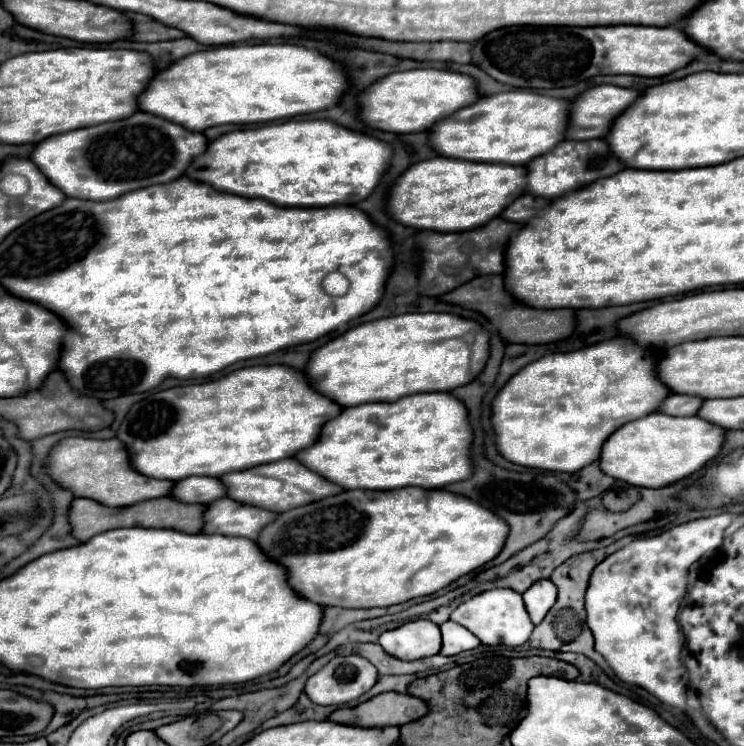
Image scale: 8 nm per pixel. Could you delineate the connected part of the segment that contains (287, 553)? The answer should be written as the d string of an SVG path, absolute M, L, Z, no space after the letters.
M402 487L390 491L342 491L334 497L308 503L286 513L280 513L258 537L262 551L288 569L290 583L306 599L324 607L390 607L414 597L432 595L462 575L476 571L498 557L506 545L508 527L502 517L490 509L450 493L446 489Z

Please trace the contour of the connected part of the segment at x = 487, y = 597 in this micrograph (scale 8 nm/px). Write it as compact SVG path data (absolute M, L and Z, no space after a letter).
M490 589L480 595L474 595L466 603L462 603L458 609L454 609L450 619L464 625L468 631L472 631L484 645L516 647L516 645L526 643L534 629L528 613L526 613L522 595L512 589Z

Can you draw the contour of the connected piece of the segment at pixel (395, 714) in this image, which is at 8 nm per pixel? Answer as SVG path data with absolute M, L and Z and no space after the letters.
M382 693L356 705L356 709L336 709L328 715L328 719L342 725L384 729L388 725L400 727L410 721L416 721L424 717L426 711L428 707L422 699L404 693Z

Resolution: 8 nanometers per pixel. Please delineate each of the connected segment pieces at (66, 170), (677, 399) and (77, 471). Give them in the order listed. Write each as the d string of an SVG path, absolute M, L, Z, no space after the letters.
M138 111L126 121L52 135L34 147L34 157L30 159L68 197L108 201L128 191L178 179L206 151L206 145L208 139L204 133L194 133L158 115Z
M670 393L670 399L666 399L666 405L662 405L662 413L670 413L670 415L696 415L698 409L702 407L702 397L696 395L680 395L680 393Z
M68 437L62 439L48 457L48 473L76 497L98 499L102 505L128 507L140 501L166 497L174 489L174 481L152 479L138 473L128 459L126 445L120 439L88 439L88 437Z

